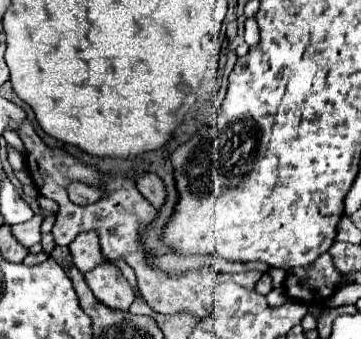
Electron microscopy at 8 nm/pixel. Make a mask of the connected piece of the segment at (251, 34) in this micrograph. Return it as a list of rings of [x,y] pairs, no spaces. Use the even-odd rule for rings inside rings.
[[[248,18],[245,21],[245,32],[244,32],[244,40],[248,46],[256,46],[258,44],[258,40],[260,40],[260,28],[258,26],[258,22],[256,22],[256,18]]]

